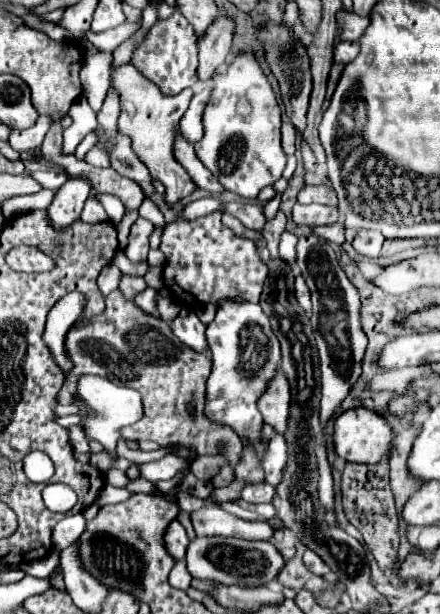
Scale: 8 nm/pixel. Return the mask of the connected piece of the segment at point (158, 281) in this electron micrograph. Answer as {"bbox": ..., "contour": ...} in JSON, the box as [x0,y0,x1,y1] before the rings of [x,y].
{"bbox":[144,266,164,290],"contour":[[[156,266],[151,267],[146,273],[146,276],[144,276],[144,279],[149,287],[159,290],[164,287],[163,268]]]}

